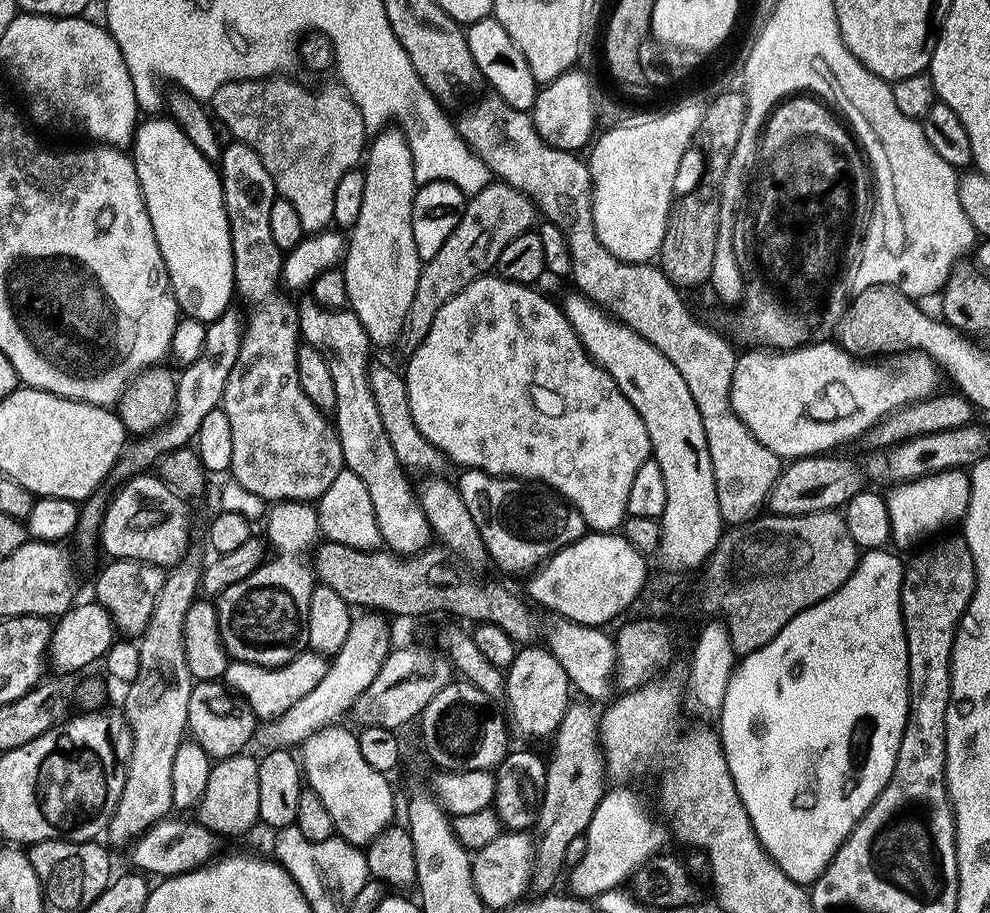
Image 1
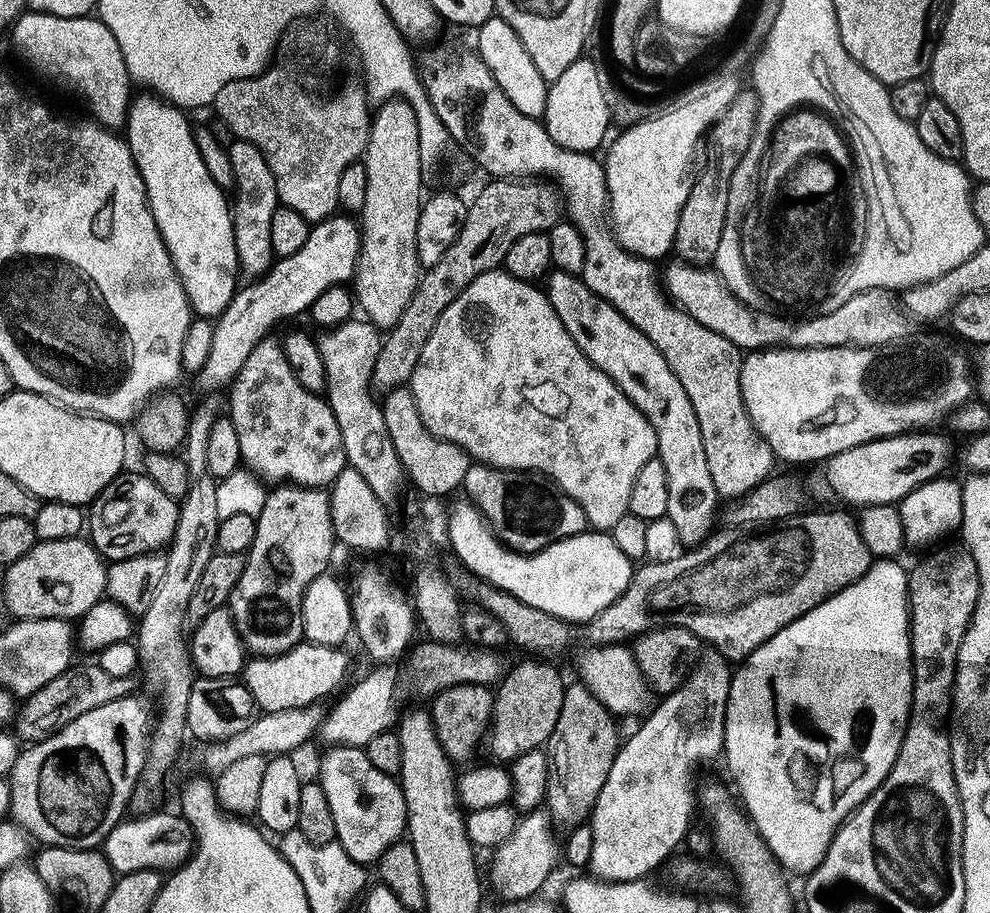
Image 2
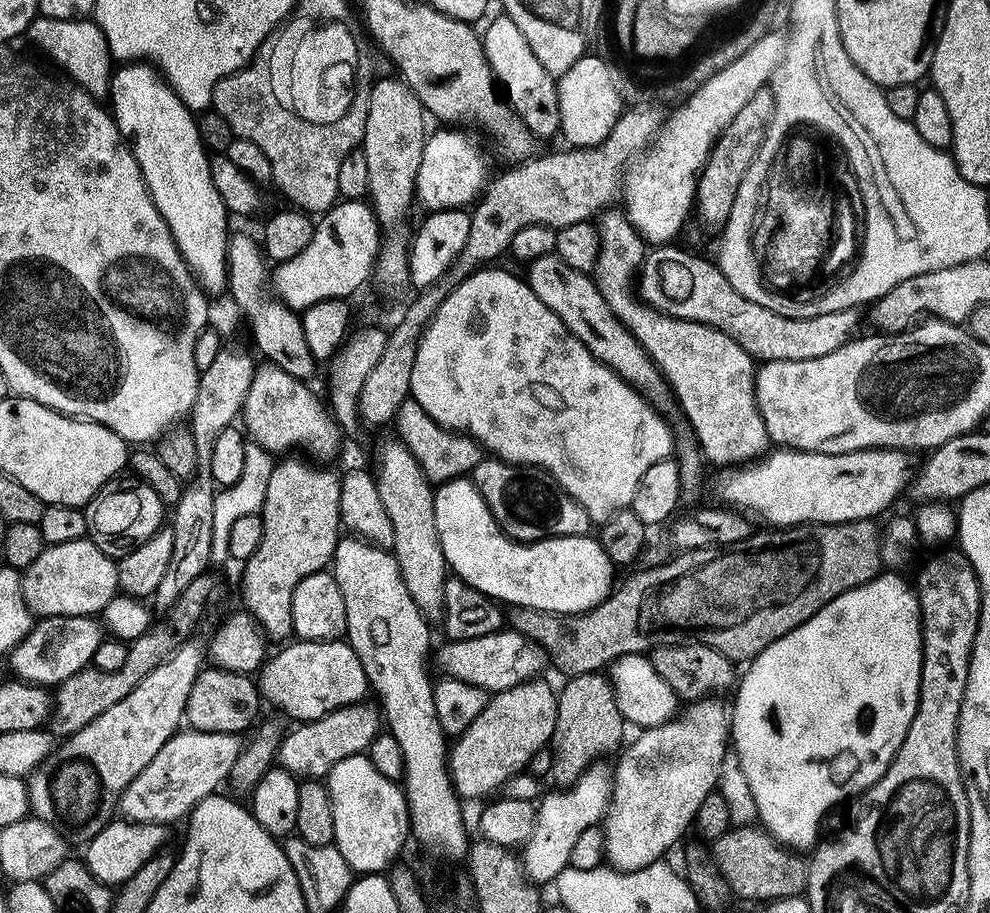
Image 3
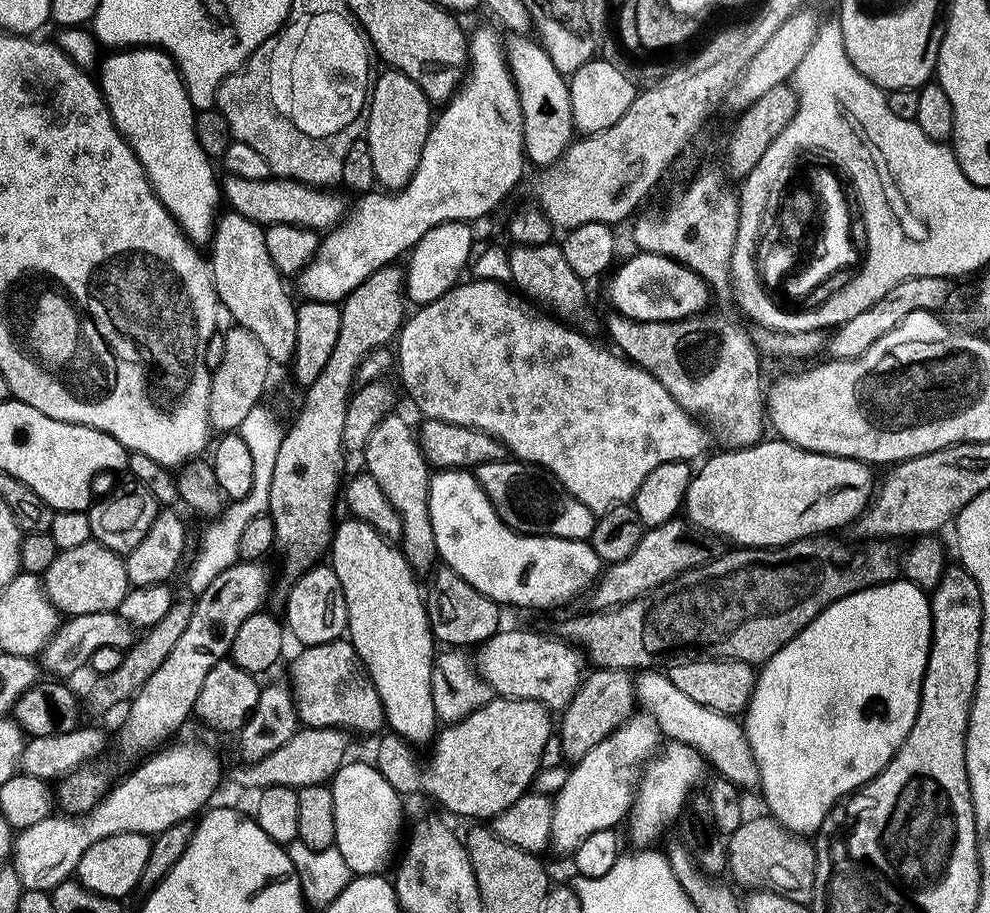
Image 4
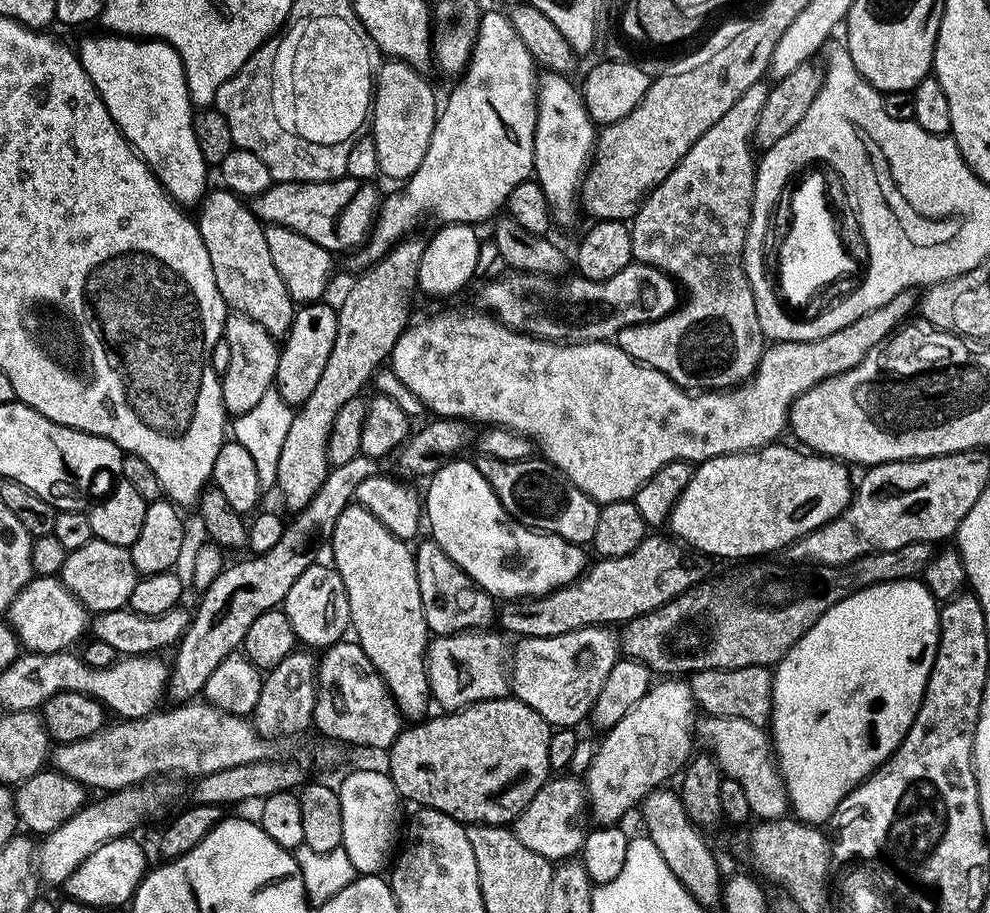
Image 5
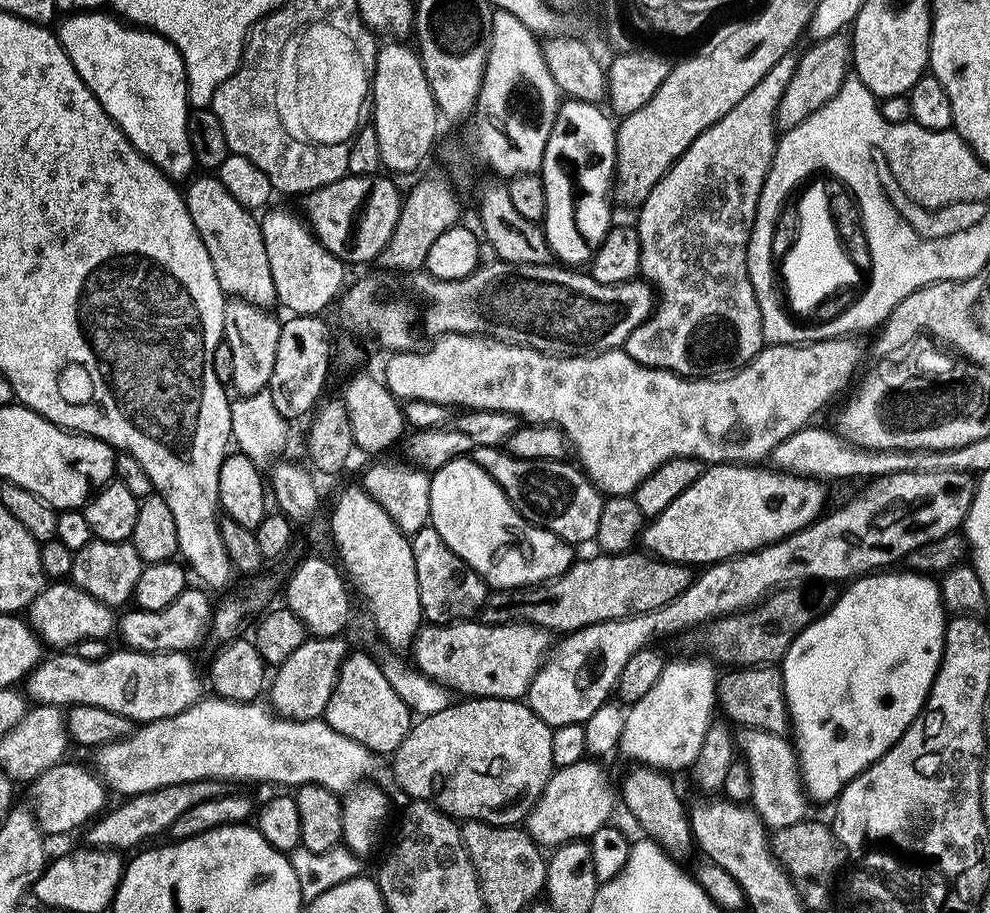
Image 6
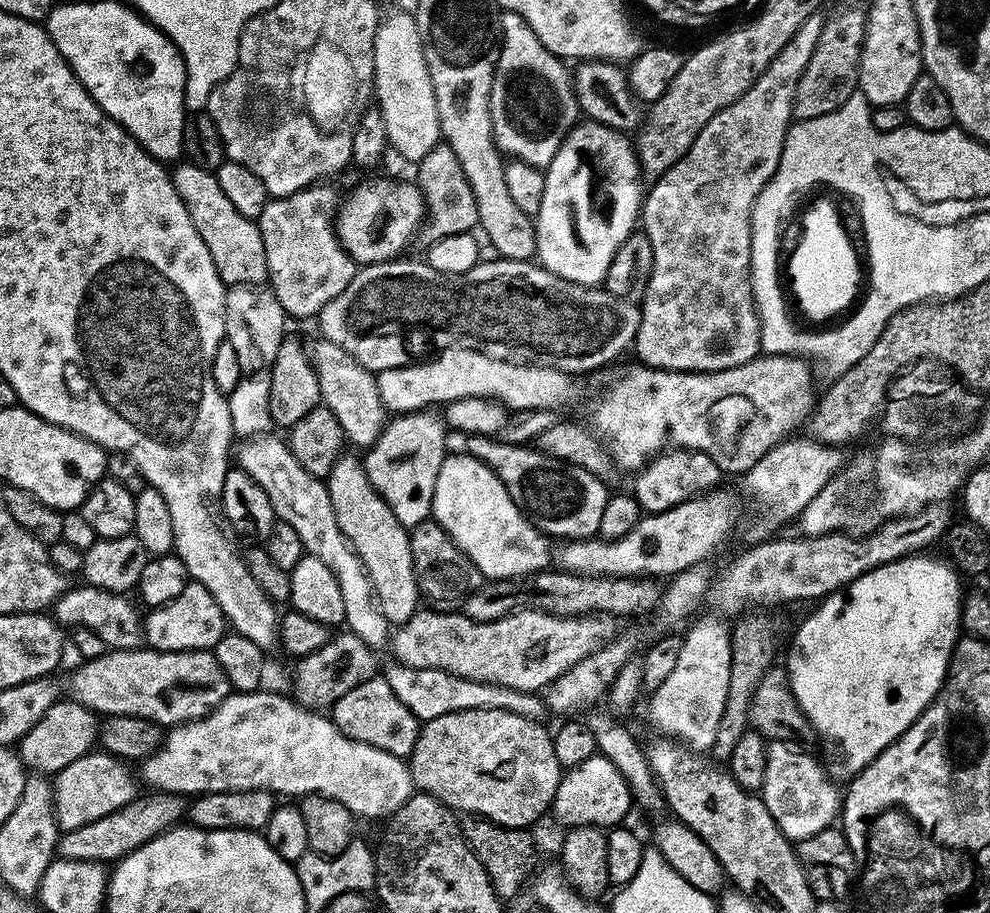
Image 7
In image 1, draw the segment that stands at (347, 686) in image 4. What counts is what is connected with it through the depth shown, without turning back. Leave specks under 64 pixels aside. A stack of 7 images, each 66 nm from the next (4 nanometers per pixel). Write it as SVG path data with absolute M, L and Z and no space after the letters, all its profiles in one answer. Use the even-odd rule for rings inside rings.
M311 650L299 652L293 660L277 668L263 668L250 662L232 660L226 666L222 680L247 702L257 721L263 722L277 720L279 716L286 714L286 710L290 710L290 706L294 706L294 702L298 702L298 698L310 694L310 690L314 690L314 686L322 682L328 665L329 661L325 657Z

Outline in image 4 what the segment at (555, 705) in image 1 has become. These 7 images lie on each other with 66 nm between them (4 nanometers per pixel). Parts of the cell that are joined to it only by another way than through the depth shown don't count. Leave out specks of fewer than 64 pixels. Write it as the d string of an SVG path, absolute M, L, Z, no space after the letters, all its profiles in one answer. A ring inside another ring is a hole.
M494 698L484 707L474 710L474 714L470 714L466 718L462 718L456 724L449 724L441 727L434 737L434 745L436 744L436 789L433 790L432 796L445 808L448 812L453 812L456 816L473 816L473 821L488 822L498 814L502 814L502 810L506 810L510 806L514 806L514 802L518 802L518 798L522 798L524 793L533 787L532 779L536 776L536 771L541 771L542 765L540 759L546 750L546 742L554 735L554 720L551 720L549 709L545 708L539 700L509 700L507 698Z

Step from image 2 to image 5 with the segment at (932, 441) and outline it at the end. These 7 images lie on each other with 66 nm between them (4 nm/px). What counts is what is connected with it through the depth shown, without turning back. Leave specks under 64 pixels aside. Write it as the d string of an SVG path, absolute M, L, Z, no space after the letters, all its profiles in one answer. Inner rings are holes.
M773 442L751 452L731 452L699 461L686 490L682 490L667 518L667 527L672 527L671 535L689 549L697 548L708 556L721 556L724 560L744 560L747 556L762 558L766 552L786 548L840 516L854 495L854 476L852 480L849 465L831 456L809 454L796 448L787 448L784 442Z

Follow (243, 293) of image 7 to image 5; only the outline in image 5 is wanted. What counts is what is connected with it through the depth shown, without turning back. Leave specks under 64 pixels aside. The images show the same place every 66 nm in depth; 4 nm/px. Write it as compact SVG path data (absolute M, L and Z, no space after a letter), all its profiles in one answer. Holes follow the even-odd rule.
M232 310L225 315L222 338L230 342L230 366L222 373L225 413L238 417L244 412L257 411L276 378L281 351L277 337L269 334L262 322L254 322L254 318Z

